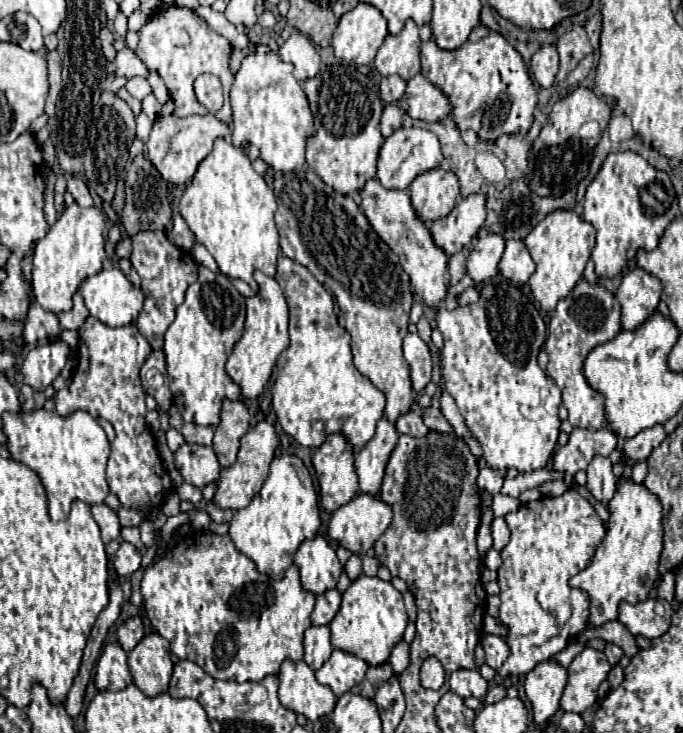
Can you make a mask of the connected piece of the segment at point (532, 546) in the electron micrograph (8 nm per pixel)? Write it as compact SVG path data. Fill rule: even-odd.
M566 490L562 496L542 496L536 502L522 504L518 512L506 516L510 528L510 542L502 550L502 566L498 568L498 586L500 586L500 620L508 628L506 644L510 648L508 660L502 664L502 676L520 676L528 674L536 664L550 660L554 654L562 652L584 628L588 620L588 596L582 590L568 586L568 580L582 572L594 556L594 548L606 536L606 528L594 506L580 496L578 490Z

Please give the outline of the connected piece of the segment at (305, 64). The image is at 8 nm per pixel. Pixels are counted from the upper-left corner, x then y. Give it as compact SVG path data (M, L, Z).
M294 32L280 48L278 48L278 58L282 62L294 64L294 76L302 84L308 78L318 76L322 72L322 62L320 54L316 52L314 44L300 32Z

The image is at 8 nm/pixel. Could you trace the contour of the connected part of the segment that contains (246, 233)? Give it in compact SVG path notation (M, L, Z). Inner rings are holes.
M218 138L214 142L214 150L202 160L198 172L194 174L192 182L186 186L180 198L180 214L194 232L196 242L202 244L212 254L222 274L244 280L252 290L258 290L258 282L254 280L256 270L266 272L266 276L274 276L276 262L280 256L278 230L274 224L276 198L272 194L272 188L264 182L264 178L252 170L252 164L244 154L244 148L234 148L224 138Z

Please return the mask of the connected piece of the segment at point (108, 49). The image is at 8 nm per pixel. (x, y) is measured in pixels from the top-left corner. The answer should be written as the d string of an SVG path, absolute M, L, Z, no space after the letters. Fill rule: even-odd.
M108 28L100 30L100 40L102 40L102 50L104 50L106 60L108 62L114 60L114 52L116 52L116 48L114 48L114 36L112 36L112 32Z

